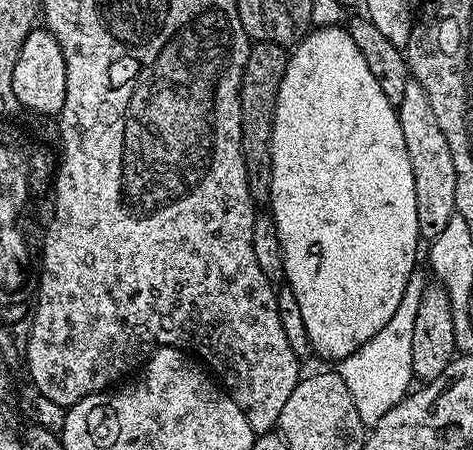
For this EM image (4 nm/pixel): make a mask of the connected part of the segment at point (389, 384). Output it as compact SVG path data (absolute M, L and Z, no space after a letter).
M418 267L410 275L406 283L406 291L402 295L402 303L398 303L398 311L390 315L390 323L374 335L374 339L366 339L358 351L346 355L338 363L338 372L342 383L346 383L346 391L350 391L350 399L354 399L354 407L358 407L358 415L366 427L374 426L386 411L407 397L414 385L412 376L412 348L414 347L414 319L418 319L418 307L422 303L422 291L429 285L429 278L424 278L423 268Z

